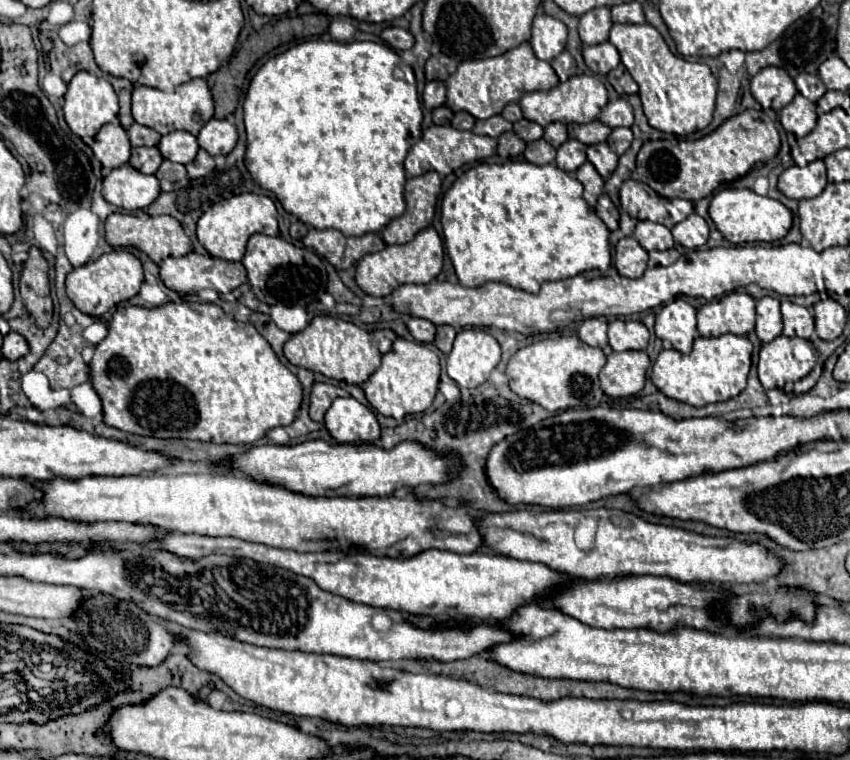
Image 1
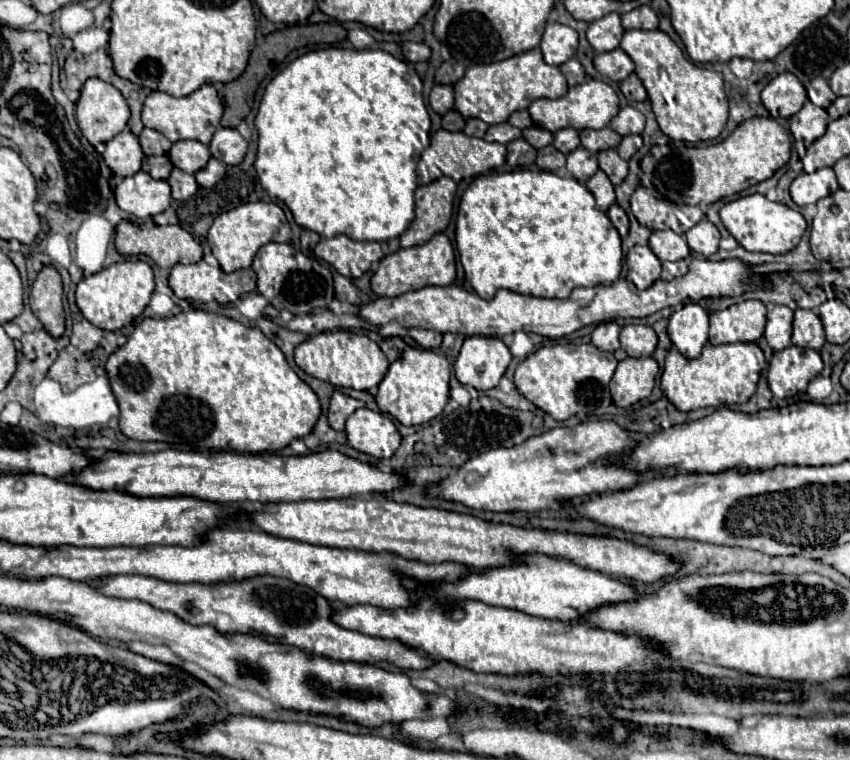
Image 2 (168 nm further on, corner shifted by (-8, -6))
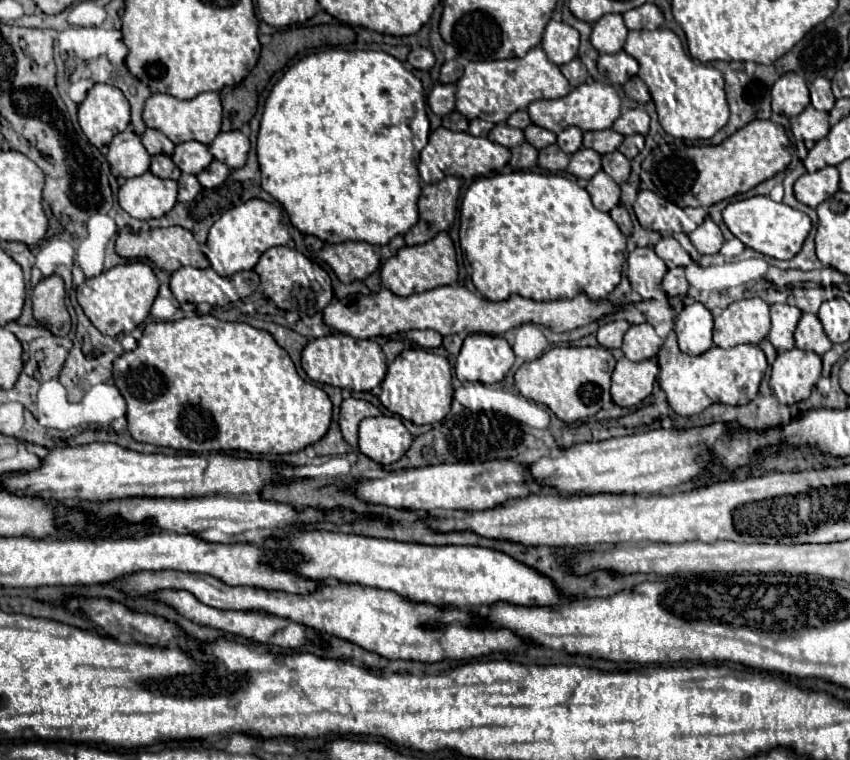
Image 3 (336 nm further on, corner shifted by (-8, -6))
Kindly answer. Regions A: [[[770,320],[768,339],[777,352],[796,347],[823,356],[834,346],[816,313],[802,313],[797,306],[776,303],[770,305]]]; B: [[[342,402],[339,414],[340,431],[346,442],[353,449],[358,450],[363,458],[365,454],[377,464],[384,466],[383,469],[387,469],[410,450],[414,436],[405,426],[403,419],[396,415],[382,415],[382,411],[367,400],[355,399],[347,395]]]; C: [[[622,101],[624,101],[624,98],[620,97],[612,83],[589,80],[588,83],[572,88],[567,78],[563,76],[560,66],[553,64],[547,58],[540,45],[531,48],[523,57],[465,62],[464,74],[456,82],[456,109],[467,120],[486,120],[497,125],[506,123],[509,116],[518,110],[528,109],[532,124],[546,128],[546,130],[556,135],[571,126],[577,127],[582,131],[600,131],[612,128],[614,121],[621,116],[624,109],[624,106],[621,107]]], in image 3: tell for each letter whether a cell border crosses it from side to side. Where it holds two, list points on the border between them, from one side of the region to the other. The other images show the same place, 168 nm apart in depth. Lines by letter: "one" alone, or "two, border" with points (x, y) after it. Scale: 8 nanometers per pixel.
A: two, border (802, 313), (793, 333), (795, 346)
B: two, border (381, 415), (365, 417), (359, 423), (357, 429), (358, 449)
C: two, border (572, 88), (560, 97), (536, 99), (528, 108)

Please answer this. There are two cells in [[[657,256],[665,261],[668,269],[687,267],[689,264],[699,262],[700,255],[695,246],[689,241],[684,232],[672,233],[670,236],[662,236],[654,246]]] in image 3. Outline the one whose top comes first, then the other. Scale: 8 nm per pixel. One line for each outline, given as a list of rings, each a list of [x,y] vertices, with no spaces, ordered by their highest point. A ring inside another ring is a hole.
[[[679,232],[679,233],[672,233],[672,237],[678,240],[679,244],[681,244],[684,250],[687,251],[687,253],[689,253],[689,256],[691,256],[691,258],[695,263],[699,262],[700,255],[698,255],[698,252],[696,252],[693,243],[689,241],[688,235],[685,235],[684,232]]]
[[[662,236],[654,246],[657,256],[665,261],[668,269],[687,267],[693,263],[689,253],[679,244],[678,240],[670,236]]]

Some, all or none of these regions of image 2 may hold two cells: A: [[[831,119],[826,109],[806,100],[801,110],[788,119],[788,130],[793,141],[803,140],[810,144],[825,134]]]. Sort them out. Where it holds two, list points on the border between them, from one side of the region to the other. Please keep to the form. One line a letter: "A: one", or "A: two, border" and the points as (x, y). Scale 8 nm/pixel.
A: one

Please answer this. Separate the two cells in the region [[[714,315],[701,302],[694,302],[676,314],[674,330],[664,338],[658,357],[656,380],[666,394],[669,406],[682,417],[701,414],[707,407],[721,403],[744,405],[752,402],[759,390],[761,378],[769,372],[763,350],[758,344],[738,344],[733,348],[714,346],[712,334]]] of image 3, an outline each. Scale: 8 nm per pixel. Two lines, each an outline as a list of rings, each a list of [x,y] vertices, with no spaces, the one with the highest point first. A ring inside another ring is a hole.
[[[694,302],[676,314],[674,332],[681,352],[697,356],[714,346],[714,315],[701,302]]]
[[[674,330],[664,338],[656,360],[659,367],[656,380],[660,391],[664,391],[668,404],[676,415],[682,417],[701,414],[707,407],[717,403],[749,404],[761,394],[759,384],[763,374],[766,378],[770,367],[758,344],[738,344],[728,349],[711,346],[703,354],[690,356],[679,349]]]

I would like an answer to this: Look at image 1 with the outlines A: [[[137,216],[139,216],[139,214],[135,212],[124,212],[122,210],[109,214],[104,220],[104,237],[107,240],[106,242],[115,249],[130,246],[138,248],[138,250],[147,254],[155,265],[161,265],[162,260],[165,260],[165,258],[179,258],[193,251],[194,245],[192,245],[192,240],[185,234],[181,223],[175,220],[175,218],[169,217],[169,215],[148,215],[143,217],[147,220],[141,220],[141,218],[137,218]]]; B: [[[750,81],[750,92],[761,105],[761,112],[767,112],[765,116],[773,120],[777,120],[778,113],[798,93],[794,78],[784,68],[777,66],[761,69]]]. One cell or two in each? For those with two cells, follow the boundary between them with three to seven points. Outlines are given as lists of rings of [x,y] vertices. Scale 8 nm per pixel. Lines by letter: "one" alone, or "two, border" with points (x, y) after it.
A: one
B: one

